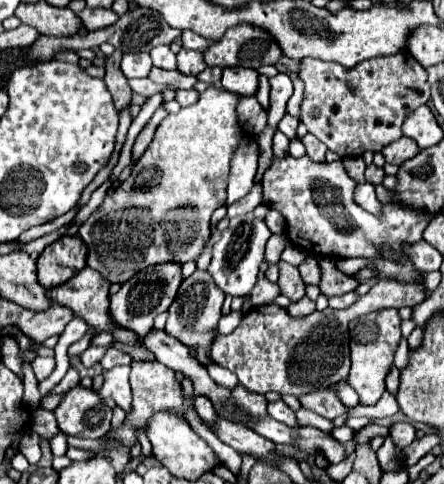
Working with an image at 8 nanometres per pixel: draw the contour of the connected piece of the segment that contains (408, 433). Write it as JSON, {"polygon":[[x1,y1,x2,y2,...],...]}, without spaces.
{"polygon":[[400,422,400,424,394,424,394,426,390,428,390,436,392,436,392,440,394,440,394,444,396,444,398,448,406,448,406,446,412,444,412,440,416,438,416,430,414,430,414,426,408,424,408,422]]}

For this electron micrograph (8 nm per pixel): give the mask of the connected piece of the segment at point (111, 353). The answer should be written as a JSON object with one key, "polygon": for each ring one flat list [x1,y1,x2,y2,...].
{"polygon":[[108,348,108,352,104,354,100,364,104,368,114,368,114,366,120,366,120,364,130,364,130,362,132,362,132,358,126,352,120,352,116,348]]}

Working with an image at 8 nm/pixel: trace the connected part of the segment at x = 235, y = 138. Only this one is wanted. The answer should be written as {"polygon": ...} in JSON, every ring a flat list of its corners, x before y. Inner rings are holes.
{"polygon":[[212,86,200,96,200,100,194,106,182,108,178,114,164,118,156,128,150,146,132,170,130,178,122,182,112,194,108,194,100,208,80,226,78,236,88,246,86,264,100,272,100,276,106,278,110,284,124,284,142,268,164,264,166,260,176,260,178,264,198,260,206,246,206,240,210,238,210,216,216,208,220,208,226,202,230,156,238,142,246,138,246,132,240,128,236,116,238,100,240,98,236,94],[132,208,146,210,150,214,120,214]]}

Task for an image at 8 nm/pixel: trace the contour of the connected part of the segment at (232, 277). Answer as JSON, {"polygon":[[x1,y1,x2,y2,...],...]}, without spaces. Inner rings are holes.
{"polygon":[[252,214,230,218,230,226,220,234,220,240,212,246,212,260,210,260,210,276,214,284,226,296,248,296,256,284,260,264,264,258,264,246,270,238,270,230,264,220,256,220]]}

